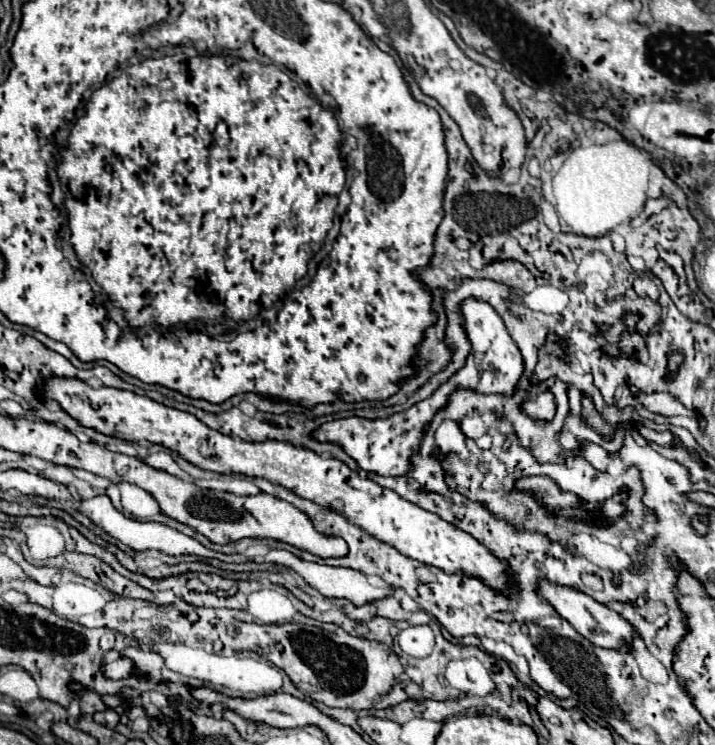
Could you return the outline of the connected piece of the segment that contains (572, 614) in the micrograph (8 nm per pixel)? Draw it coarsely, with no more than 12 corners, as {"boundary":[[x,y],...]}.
{"boundary":[[569,587],[539,593],[585,639],[631,649],[637,629],[613,609]]}

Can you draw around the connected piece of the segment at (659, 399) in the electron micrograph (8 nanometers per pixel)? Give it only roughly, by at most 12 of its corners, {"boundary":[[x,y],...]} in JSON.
{"boundary":[[637,393],[653,413],[695,415],[667,393]]}

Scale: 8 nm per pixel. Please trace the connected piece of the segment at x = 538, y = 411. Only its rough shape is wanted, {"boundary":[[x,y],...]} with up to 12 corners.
{"boundary":[[549,391],[523,401],[533,419],[551,419],[555,401]]}

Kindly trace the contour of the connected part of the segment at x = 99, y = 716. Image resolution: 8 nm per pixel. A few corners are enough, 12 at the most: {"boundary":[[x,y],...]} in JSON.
{"boundary":[[99,711],[93,721],[115,727],[119,717],[113,711]]}

